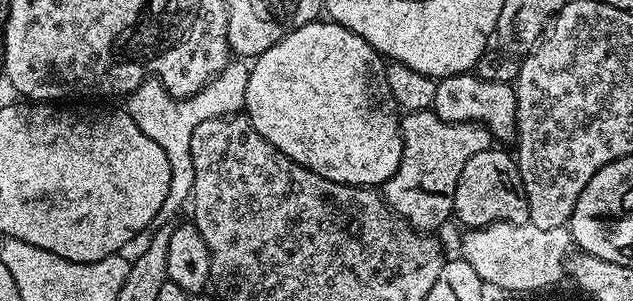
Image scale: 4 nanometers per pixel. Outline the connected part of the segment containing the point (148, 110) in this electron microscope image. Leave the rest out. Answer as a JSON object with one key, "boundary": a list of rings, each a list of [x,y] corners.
{"boundary":[[[231,61],[219,72],[217,78],[212,79],[202,91],[189,95],[186,99],[177,99],[174,95],[170,95],[169,90],[162,85],[160,79],[152,77],[146,79],[144,83],[140,83],[127,97],[129,116],[135,121],[135,125],[139,125],[139,129],[143,129],[143,133],[147,133],[147,137],[151,137],[151,141],[155,141],[155,145],[159,145],[159,149],[163,149],[163,153],[167,153],[167,162],[171,165],[171,189],[167,189],[167,198],[163,201],[163,209],[159,209],[157,214],[158,220],[169,221],[165,219],[173,218],[176,220],[178,218],[178,216],[176,217],[177,210],[184,203],[186,206],[187,200],[192,196],[191,133],[195,133],[196,127],[203,125],[203,121],[211,121],[215,117],[223,117],[224,115],[236,115],[244,108],[249,68],[248,62]]]}

